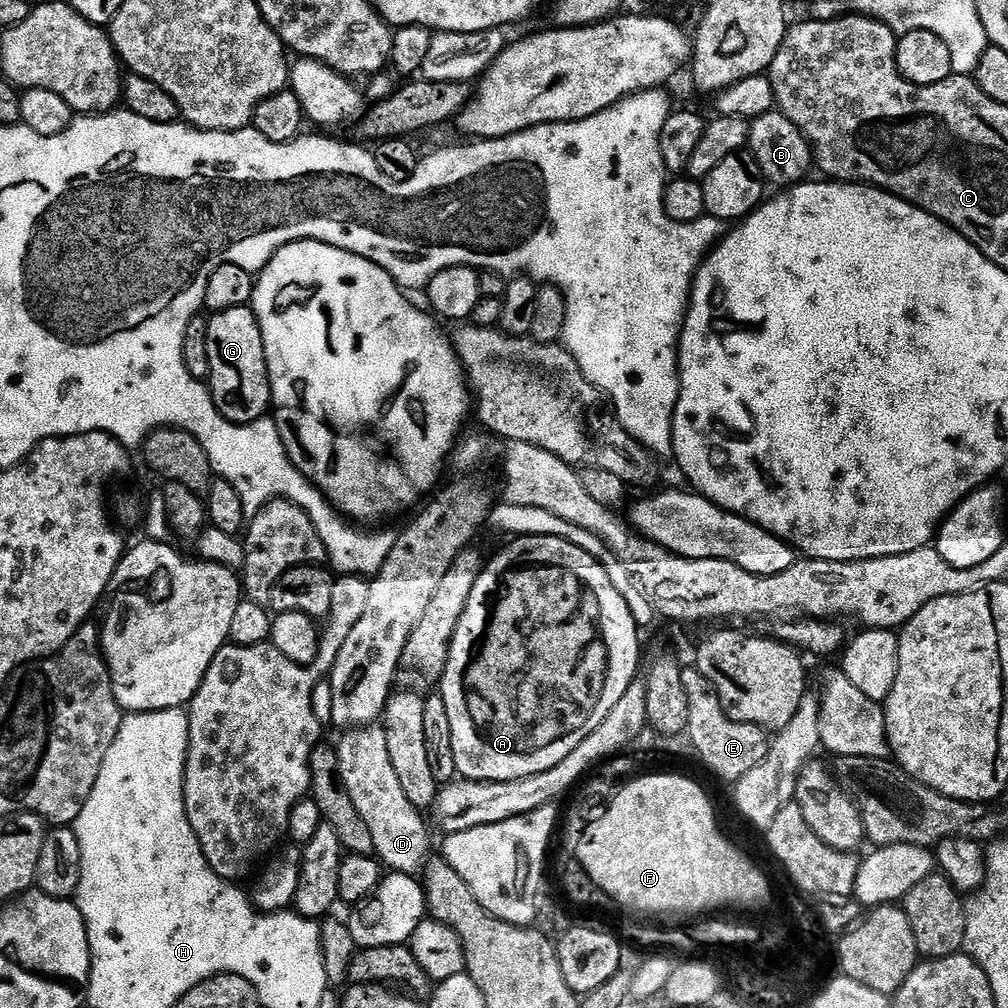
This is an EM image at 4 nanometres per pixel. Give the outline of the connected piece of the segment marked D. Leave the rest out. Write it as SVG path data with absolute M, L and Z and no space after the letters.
M365 726L362 728L349 728L341 736L344 736L344 737L341 738L340 744L337 743L335 745L335 750L336 750L336 753L338 754L338 770L340 771L340 781L344 783L344 789L346 790L346 794L350 794L350 802L354 802L354 807L358 809L358 814L362 814L362 822L366 822L366 826L370 830L370 835L372 835L374 837L374 846L376 847L376 851L375 851L374 855L375 855L376 859L380 861L381 865L383 865L383 867L385 869L387 869L388 872L401 872L402 874L404 874L406 876L416 876L417 874L423 873L424 866L425 866L425 864L428 863L428 861L430 859L430 853L428 853L428 828L429 828L429 825L426 823L426 820L425 820L426 825L424 825L424 820L422 817L420 817L420 816L423 816L421 809L415 808L414 805L412 805L412 803L410 802L410 798L406 798L406 794L402 794L402 786L398 782L398 774L395 773L394 766L390 762L390 750L387 749L387 747L386 747L386 734L384 733L383 727Z

